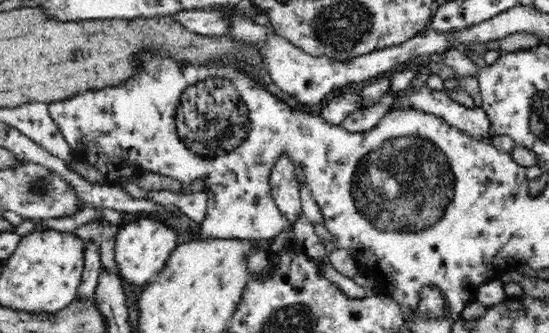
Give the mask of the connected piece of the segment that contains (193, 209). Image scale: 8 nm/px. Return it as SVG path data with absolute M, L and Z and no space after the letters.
M161 190L148 192L148 197L163 205L176 205L185 215L196 222L203 221L207 213L207 198L203 191L181 194L170 190Z

